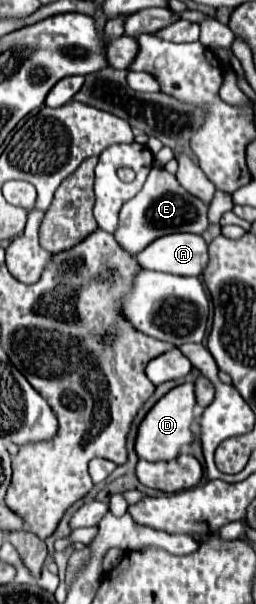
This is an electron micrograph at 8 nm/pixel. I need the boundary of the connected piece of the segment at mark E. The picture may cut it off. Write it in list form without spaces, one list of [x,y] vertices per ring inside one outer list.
[[[152,167],[142,191],[122,207],[118,231],[114,231],[114,239],[126,253],[138,255],[148,243],[152,243],[154,239],[158,239],[162,235],[180,233],[180,231],[202,233],[208,227],[206,215],[208,215],[206,203],[186,195],[186,191],[178,183],[178,179],[174,175],[170,175],[166,169]]]

